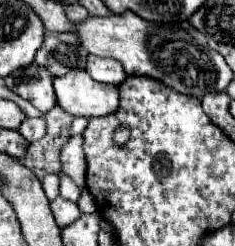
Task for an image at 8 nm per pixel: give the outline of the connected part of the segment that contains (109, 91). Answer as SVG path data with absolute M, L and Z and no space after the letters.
M72 70L62 78L54 78L58 106L72 116L108 116L118 110L118 86L102 84L90 78L86 70Z

